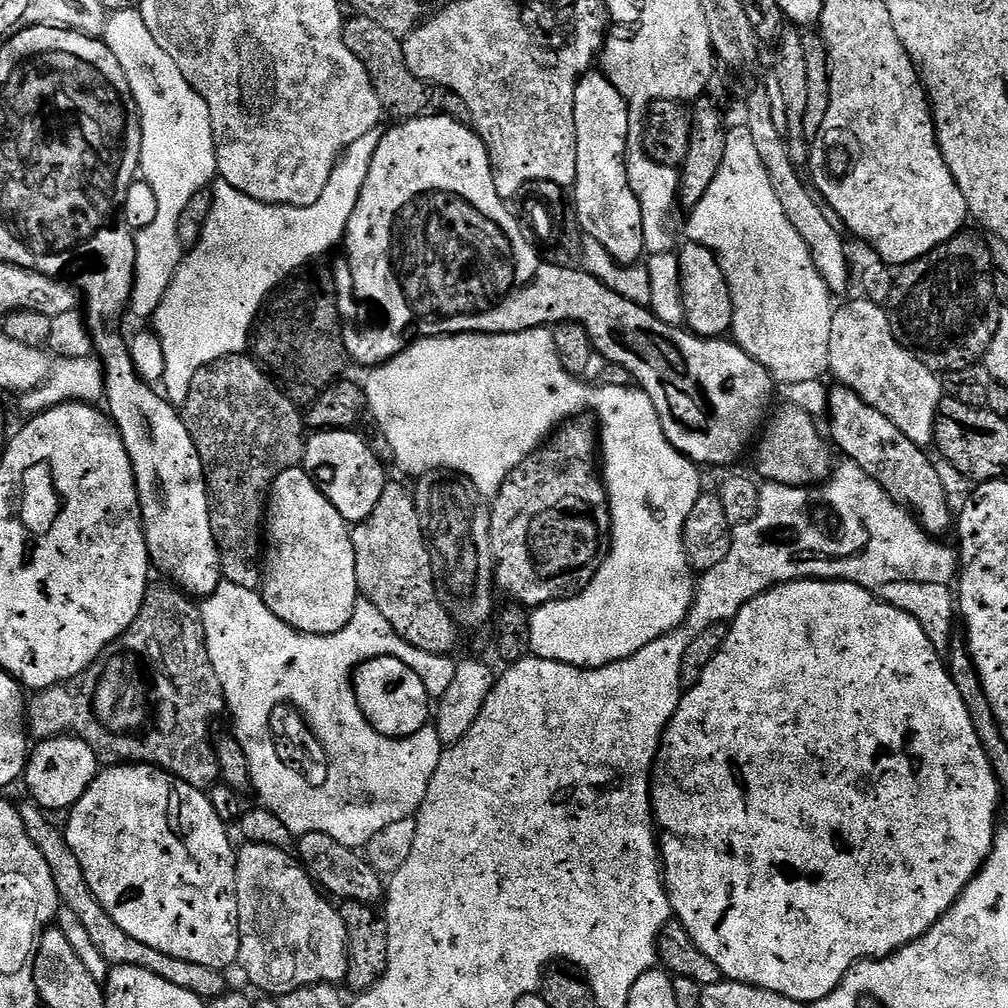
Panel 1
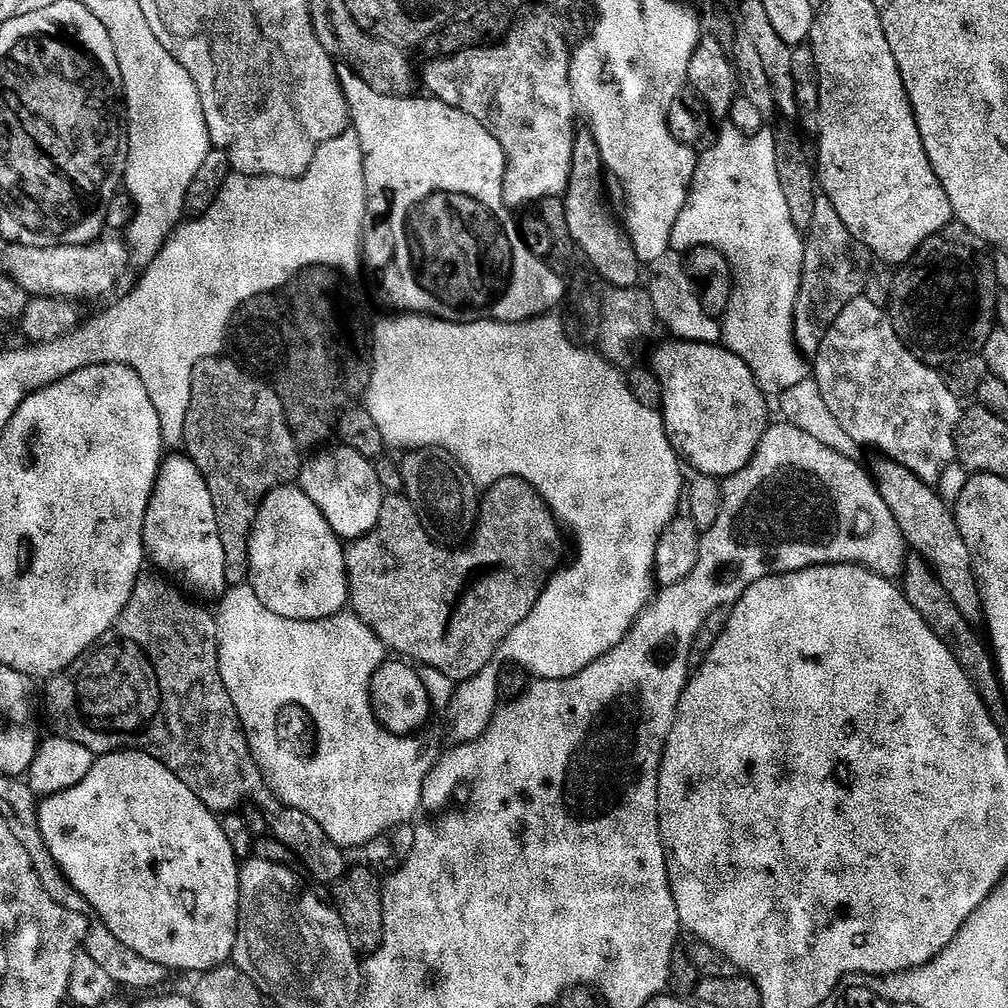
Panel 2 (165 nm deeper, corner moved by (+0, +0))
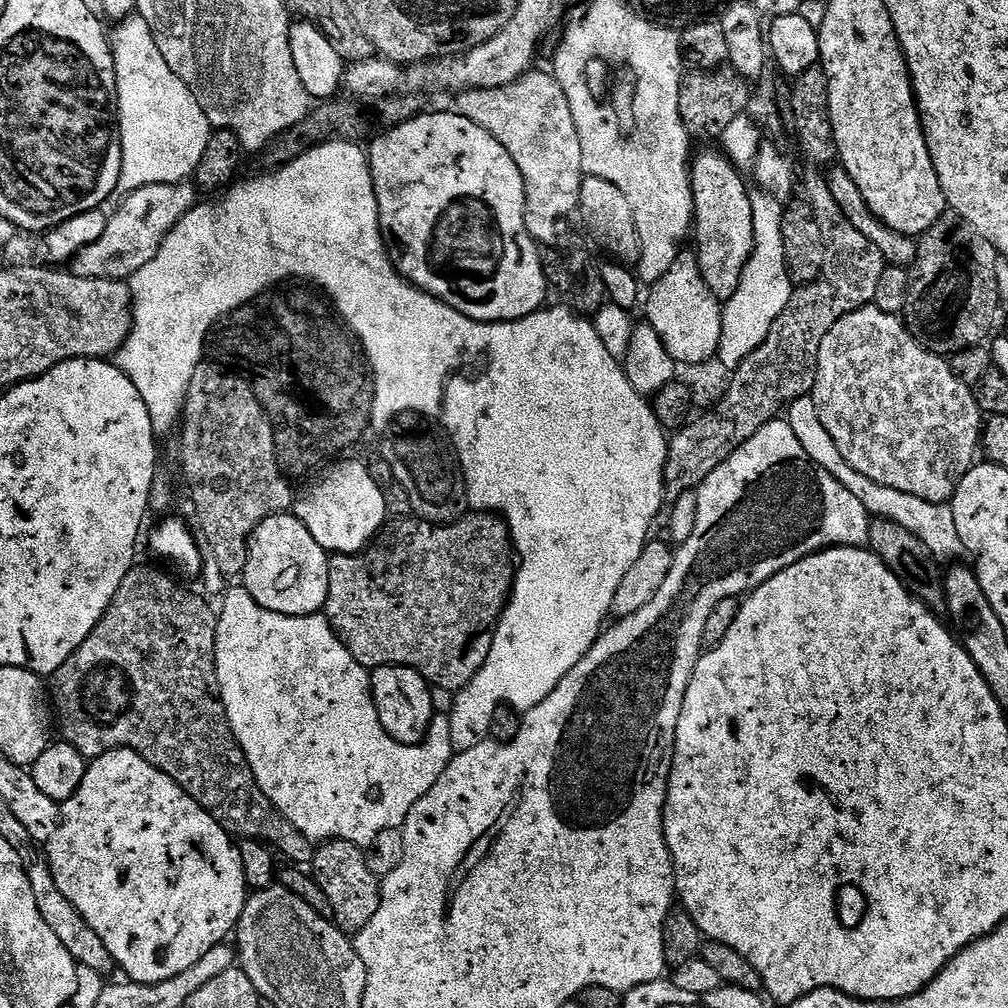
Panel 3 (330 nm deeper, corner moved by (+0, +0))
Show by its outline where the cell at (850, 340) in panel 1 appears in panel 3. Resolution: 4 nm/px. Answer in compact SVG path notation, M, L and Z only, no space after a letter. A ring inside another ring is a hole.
M875 306L854 310L838 322L834 322L834 326L830 326L830 330L826 334L826 338L822 338L822 346L818 350L816 381L812 387L811 398L814 406L817 407L818 418L821 419L822 426L826 428L826 433L830 434L830 438L834 440L839 453L846 462L858 474L864 474L882 486L914 494L915 497L924 498L927 502L948 504L956 492L961 478L977 463L976 448L978 452L982 444L982 413L976 401L975 391L956 377L951 363L945 357L935 356L933 352L928 351L913 338L905 328L900 316L891 316L878 310Z

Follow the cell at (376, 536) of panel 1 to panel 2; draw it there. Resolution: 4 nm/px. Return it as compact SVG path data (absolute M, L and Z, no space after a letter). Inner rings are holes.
M513 476L502 478L483 493L480 502L480 516L476 519L476 528L467 543L459 550L445 550L428 535L428 531L420 523L420 515L416 513L416 507L408 501L407 495L385 495L380 517L372 531L367 532L358 540L351 541L344 553L344 561L348 567L348 598L351 611L359 616L362 622L366 622L366 626L384 643L385 649L392 651L393 648L400 655L397 657L408 662L415 662L417 665L425 664L426 667L433 668L438 675L452 680L451 682L469 680L482 670L489 668L495 661L492 659L498 656L504 640L514 630L514 626L521 624L530 614L530 610L534 610L542 591L542 582L551 580L557 569L561 567L562 561L560 559L564 556L564 540L560 537L560 532L562 533L561 525L552 515L552 511L548 509L547 502L525 480L519 480Z

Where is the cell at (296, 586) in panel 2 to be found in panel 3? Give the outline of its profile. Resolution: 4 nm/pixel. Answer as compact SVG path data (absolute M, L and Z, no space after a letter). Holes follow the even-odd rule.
M283 512L266 518L266 522L259 524L252 537L248 539L248 557L242 584L254 598L254 602L258 602L258 606L266 610L287 616L315 616L328 602L328 557L329 553L325 552L322 546L318 546L318 542L314 542L314 534L306 530L303 522L296 515Z

